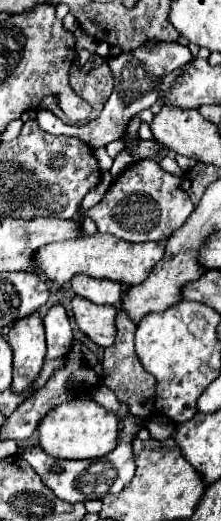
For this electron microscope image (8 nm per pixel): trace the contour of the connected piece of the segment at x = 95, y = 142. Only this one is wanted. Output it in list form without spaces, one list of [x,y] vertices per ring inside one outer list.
[[[159,43],[155,47],[141,47],[129,55],[121,53],[115,59],[109,59],[113,73],[115,73],[115,93],[111,93],[109,101],[105,103],[101,115],[93,121],[89,121],[87,125],[67,125],[63,123],[56,115],[48,110],[37,111],[36,121],[38,125],[51,133],[51,135],[73,135],[79,137],[81,141],[89,143],[93,149],[105,147],[111,141],[123,139],[129,121],[141,113],[143,109],[151,109],[157,99],[159,99],[159,81],[163,79],[163,75],[175,71],[177,67],[183,67],[185,63],[189,63],[193,59],[191,51],[181,45],[181,43]]]

